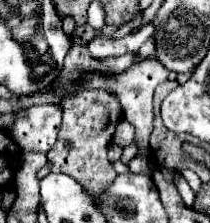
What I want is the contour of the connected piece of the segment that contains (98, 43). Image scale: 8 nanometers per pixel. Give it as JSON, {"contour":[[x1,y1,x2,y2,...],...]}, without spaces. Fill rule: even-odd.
{"contour":[[154,21,142,25,134,35,126,35,122,39,112,39,108,35,102,35,102,37,96,37,92,41,86,43,88,51,92,57,96,59,106,59,106,57,118,57,118,55,124,55,124,53,130,53,130,51,138,51,140,45,154,33]]}

